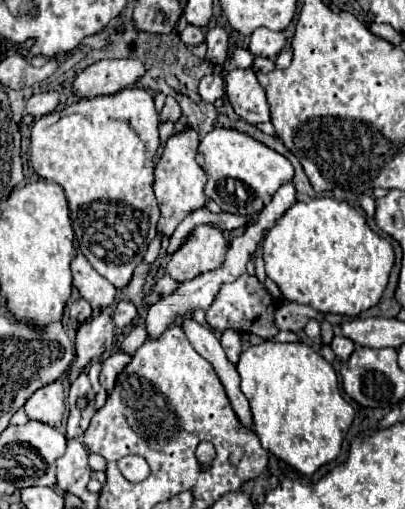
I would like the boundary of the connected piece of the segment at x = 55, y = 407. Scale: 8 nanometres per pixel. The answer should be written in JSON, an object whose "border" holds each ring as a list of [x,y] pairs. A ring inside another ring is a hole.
{"border":[[[55,380],[35,390],[23,408],[31,420],[39,420],[51,426],[61,426],[65,416],[65,394],[61,380]]]}

